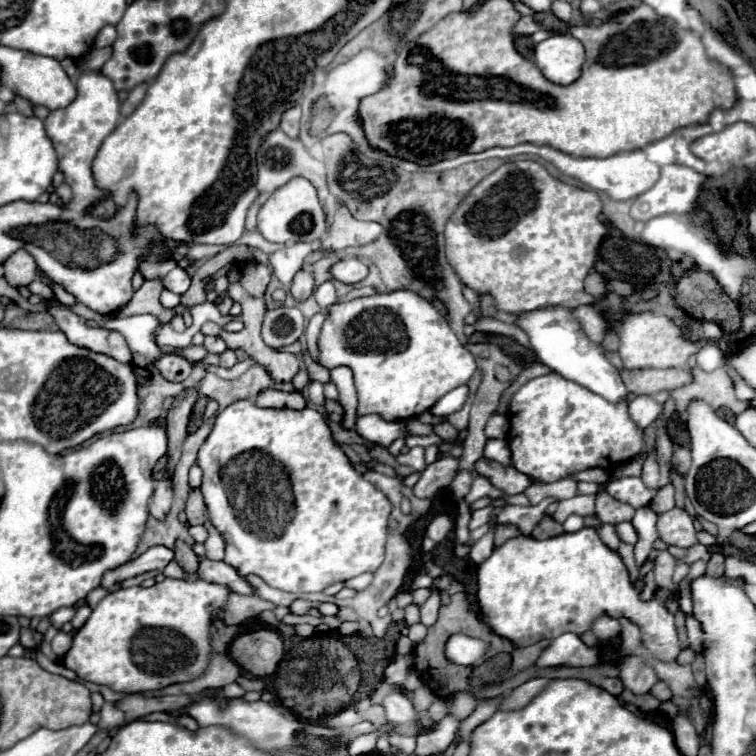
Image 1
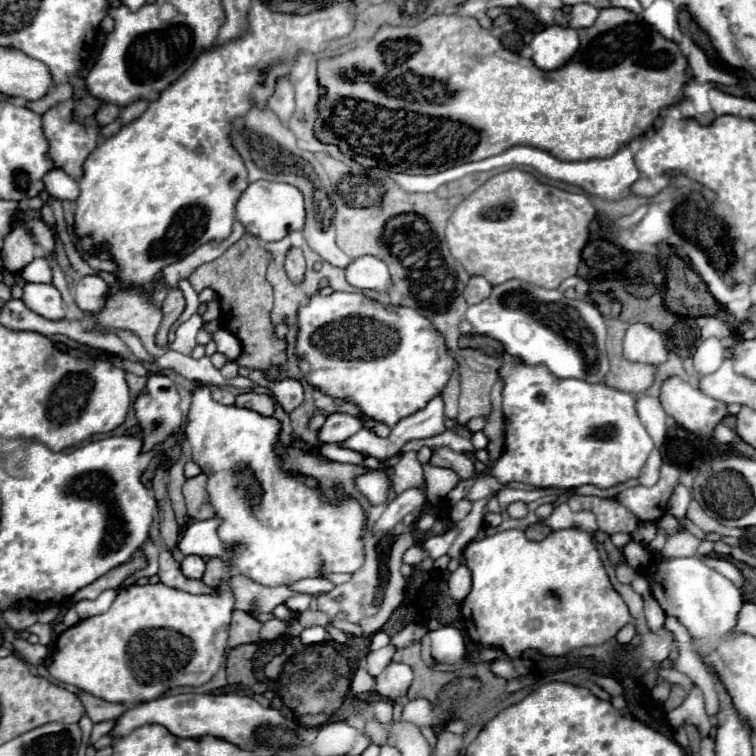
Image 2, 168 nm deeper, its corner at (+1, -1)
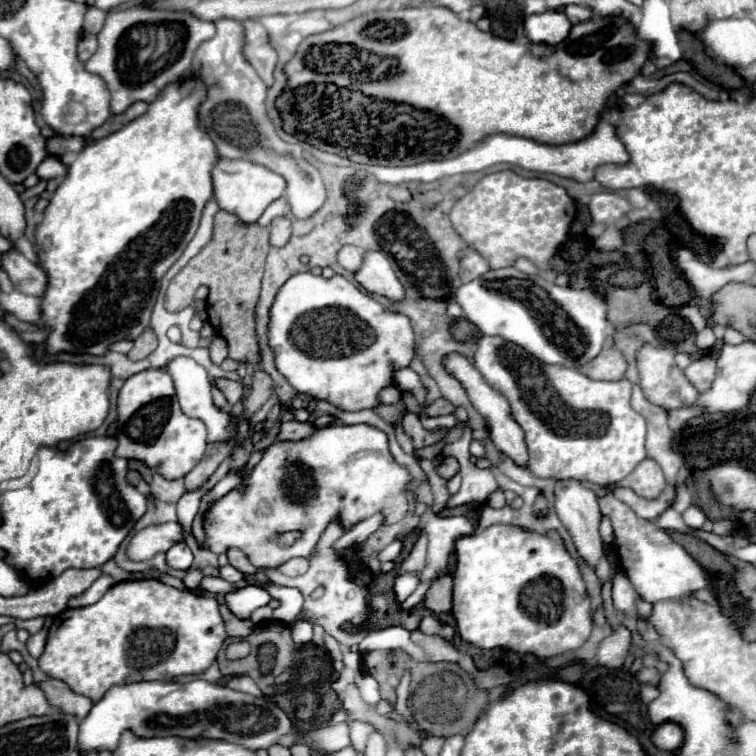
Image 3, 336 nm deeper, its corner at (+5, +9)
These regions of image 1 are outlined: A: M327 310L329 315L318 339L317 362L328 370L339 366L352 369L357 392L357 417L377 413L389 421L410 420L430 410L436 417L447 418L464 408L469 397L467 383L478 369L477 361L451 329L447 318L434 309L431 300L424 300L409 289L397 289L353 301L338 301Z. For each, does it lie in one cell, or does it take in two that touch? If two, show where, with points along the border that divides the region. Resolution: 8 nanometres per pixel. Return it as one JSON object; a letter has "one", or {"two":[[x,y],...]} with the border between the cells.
{"A":{"two":[[466,384],[460,384],[446,392],[433,405],[431,410]]}}

